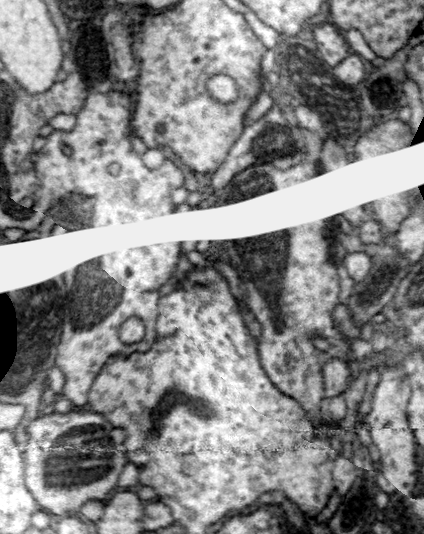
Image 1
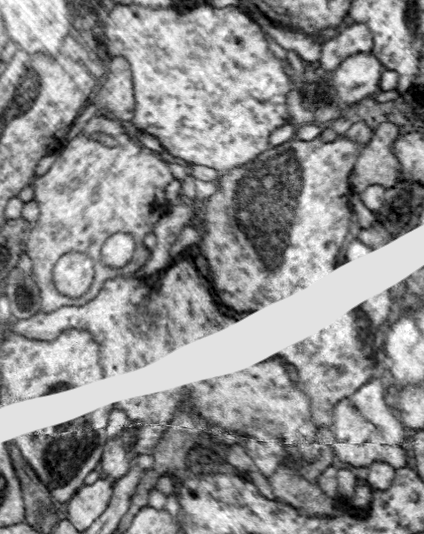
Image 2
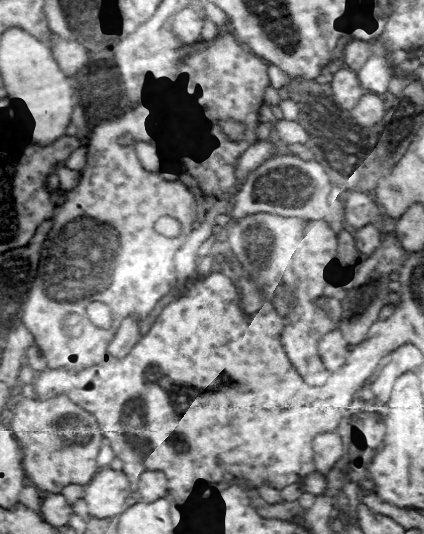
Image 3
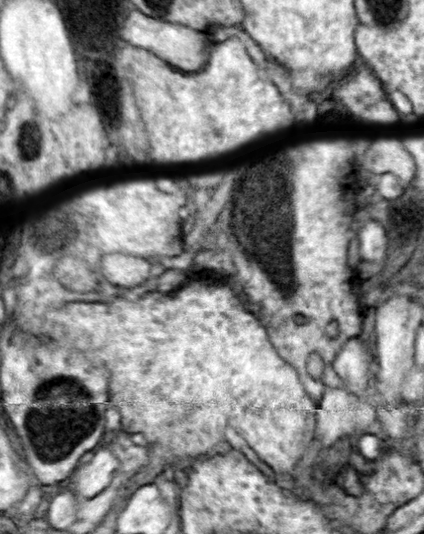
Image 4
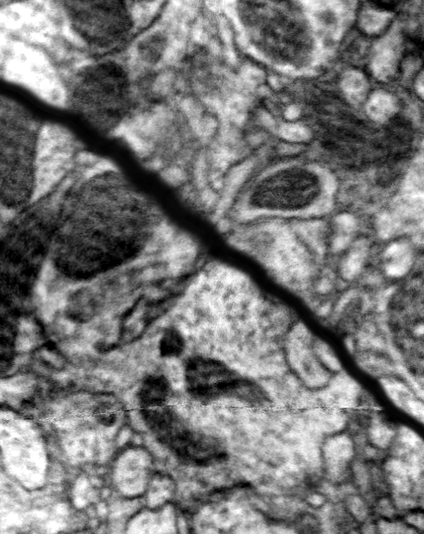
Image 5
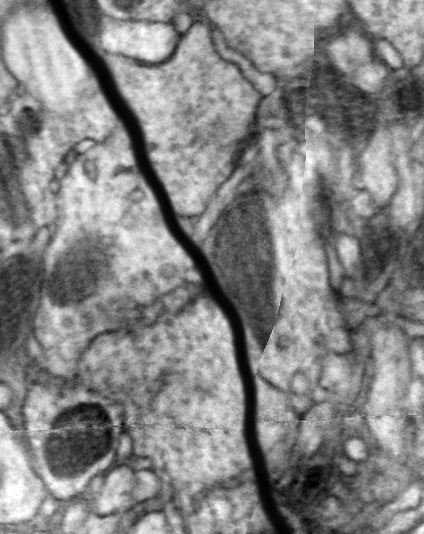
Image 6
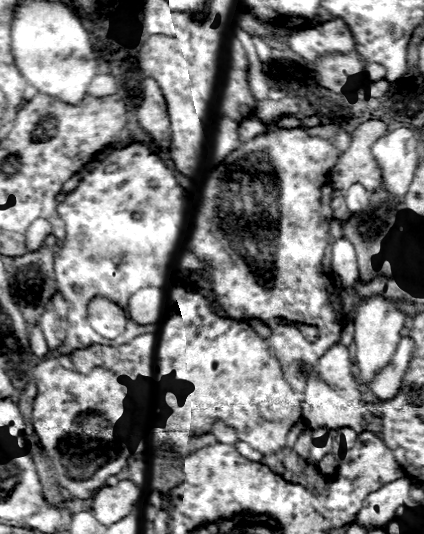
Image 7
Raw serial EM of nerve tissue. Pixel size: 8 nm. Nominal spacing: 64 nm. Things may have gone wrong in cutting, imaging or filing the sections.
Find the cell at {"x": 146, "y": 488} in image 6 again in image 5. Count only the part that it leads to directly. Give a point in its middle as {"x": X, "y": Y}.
{"x": 161, "y": 491}

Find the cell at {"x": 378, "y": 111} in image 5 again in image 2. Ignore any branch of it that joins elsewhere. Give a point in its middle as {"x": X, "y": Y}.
{"x": 358, "y": 79}

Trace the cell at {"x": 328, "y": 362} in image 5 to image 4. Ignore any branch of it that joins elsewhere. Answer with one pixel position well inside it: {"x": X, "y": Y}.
{"x": 351, "y": 363}

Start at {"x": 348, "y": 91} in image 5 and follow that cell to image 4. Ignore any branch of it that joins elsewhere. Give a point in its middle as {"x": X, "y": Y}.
{"x": 363, "y": 90}

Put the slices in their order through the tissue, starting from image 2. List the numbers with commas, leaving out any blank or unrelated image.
2, 7, 4, 6, 1, 3, 5

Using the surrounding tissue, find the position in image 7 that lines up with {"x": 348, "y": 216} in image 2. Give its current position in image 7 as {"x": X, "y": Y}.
{"x": 332, "y": 220}

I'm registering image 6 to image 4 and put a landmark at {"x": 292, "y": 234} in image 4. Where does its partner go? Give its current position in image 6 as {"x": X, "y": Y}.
{"x": 274, "y": 273}

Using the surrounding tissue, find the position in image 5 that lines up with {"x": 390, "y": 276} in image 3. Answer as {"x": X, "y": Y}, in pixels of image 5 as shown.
{"x": 367, "y": 307}

